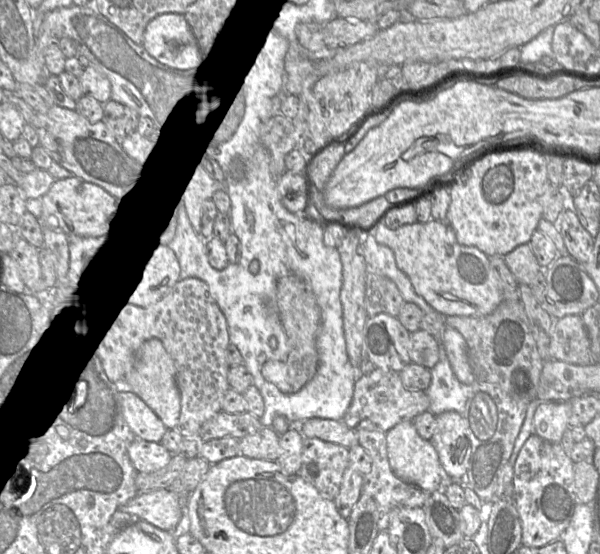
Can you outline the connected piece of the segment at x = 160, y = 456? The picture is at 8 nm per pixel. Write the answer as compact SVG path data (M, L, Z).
M136 438L128 448L129 458L138 472L150 473L164 468L173 455L160 443Z

